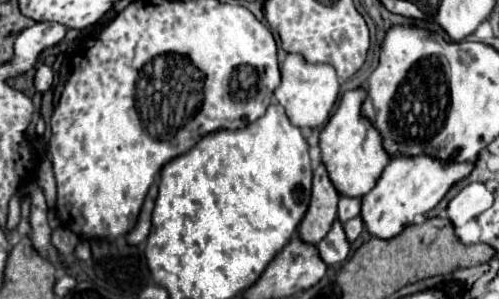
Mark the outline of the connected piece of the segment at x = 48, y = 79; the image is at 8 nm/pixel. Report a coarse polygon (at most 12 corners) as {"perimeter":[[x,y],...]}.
{"perimeter":[[39,65],[35,89],[47,91],[53,83],[51,67]]}

